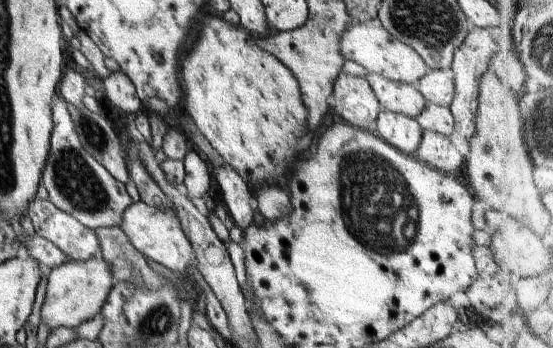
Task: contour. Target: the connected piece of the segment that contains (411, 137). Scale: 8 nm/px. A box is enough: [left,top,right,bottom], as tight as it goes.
[376,109,422,155]

